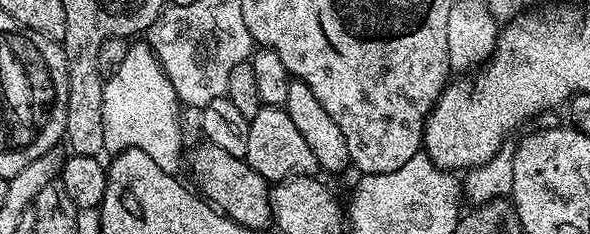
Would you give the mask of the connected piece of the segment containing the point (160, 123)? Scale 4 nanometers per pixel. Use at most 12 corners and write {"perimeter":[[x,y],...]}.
{"perimeter":[[172,81],[106,83],[107,152],[135,147],[160,169],[182,163]]}

